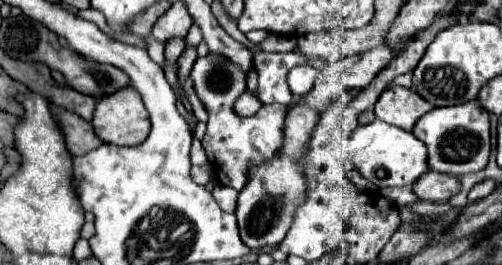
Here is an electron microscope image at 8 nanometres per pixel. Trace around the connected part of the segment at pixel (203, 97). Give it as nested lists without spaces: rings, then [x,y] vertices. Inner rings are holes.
[[[214,52],[200,56],[194,62],[190,76],[194,82],[194,92],[208,112],[208,128],[202,138],[202,146],[208,160],[214,164],[216,180],[224,186],[232,186],[234,190],[242,190],[246,184],[246,168],[250,164],[260,164],[272,158],[274,152],[282,146],[286,106],[269,104],[254,116],[240,116],[234,110],[234,102],[248,90],[246,76],[242,76],[242,68],[238,68],[238,64],[230,64],[226,56],[214,56]],[[272,108],[274,112],[270,112]]]

